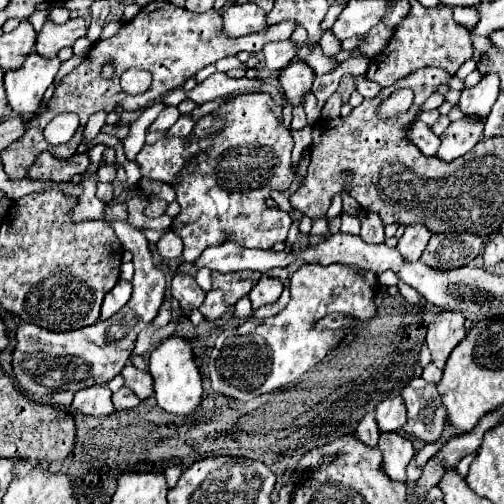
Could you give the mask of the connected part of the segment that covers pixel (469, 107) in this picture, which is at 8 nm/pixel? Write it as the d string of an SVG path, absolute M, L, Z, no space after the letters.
M483 76L483 80L475 88L465 88L461 92L459 110L463 116L485 120L491 112L491 106L495 104L499 94L499 78L497 76Z

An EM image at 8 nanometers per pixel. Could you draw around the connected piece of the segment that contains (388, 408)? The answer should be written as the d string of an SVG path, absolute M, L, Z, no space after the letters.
M391 396L377 406L377 424L381 432L401 430L407 420L407 408L401 396Z

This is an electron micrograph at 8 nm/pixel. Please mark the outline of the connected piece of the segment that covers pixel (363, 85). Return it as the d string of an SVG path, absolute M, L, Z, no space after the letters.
M359 76L357 78L357 92L363 96L363 98L375 98L379 92L381 92L381 86L375 84L375 82L369 82L365 76Z

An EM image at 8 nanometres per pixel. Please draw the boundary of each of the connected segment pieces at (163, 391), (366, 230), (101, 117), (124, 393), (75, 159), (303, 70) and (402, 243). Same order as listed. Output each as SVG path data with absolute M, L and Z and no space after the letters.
M173 336L169 340L163 340L153 352L151 352L151 362L149 362L149 372L155 380L155 400L157 404L179 416L193 416L199 406L201 406L201 396L203 396L203 386L201 386L201 372L195 364L191 346L185 338Z
M359 212L359 220L361 220L361 238L365 242L383 242L385 234L383 228L385 224L381 222L381 218L373 212Z
M97 112L97 114L93 114L91 118L89 118L89 122L87 122L87 126L85 126L85 136L83 136L83 140L85 142L89 142L89 140L93 140L97 134L99 134L99 130L101 130L101 126L105 124L105 118L107 118L107 112Z
M123 386L117 392L113 392L113 404L115 404L115 410L131 410L137 404L141 404L141 400L135 396L131 388Z
M49 152L37 156L35 164L29 168L29 180L51 180L51 182L69 182L73 176L83 174L87 170L87 154L73 154L67 160L59 160Z
M293 58L279 72L279 84L283 88L283 94L293 106L301 106L301 98L311 90L313 78L315 74L309 68L309 64L299 58Z
M411 224L405 228L405 234L399 238L397 250L403 254L405 260L417 262L431 236L433 236L433 232L425 224Z

